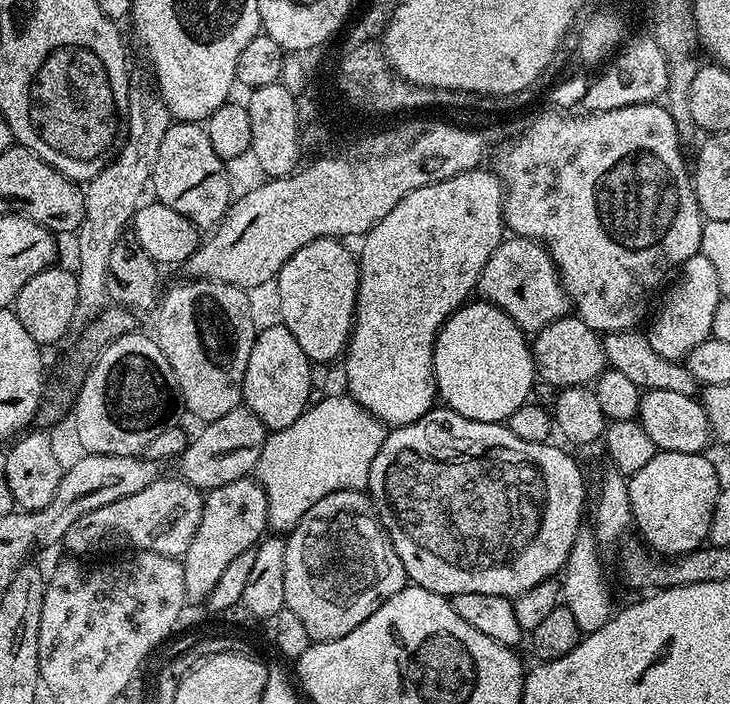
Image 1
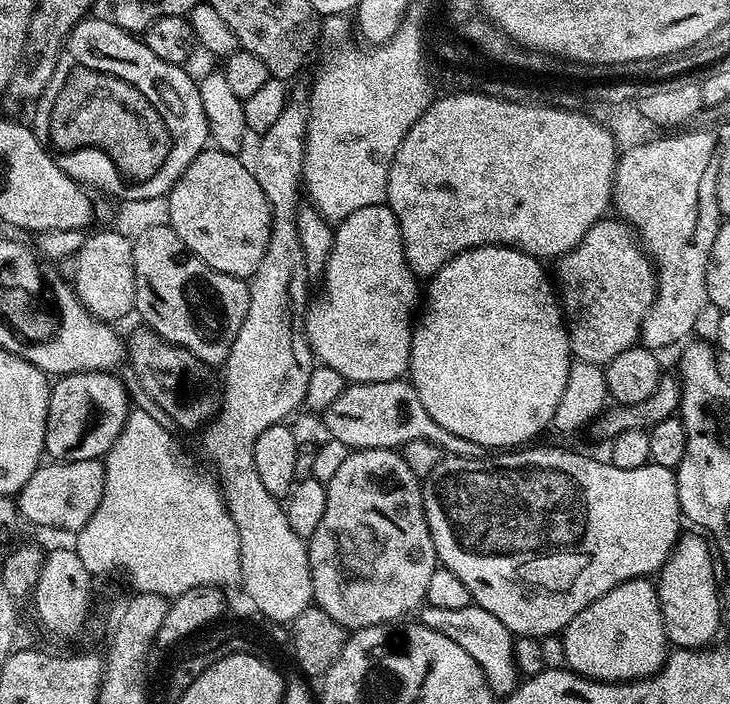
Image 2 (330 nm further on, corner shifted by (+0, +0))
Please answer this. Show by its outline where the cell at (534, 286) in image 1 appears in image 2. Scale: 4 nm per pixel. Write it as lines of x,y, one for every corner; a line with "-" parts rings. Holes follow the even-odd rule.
601,218
586,238
555,261
554,284
564,309
572,355
606,366
639,341
640,327
656,301
656,270
631,228
619,218

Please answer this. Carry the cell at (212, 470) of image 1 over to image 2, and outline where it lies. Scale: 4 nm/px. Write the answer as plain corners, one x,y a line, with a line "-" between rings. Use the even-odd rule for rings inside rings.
401,378
390,382
366,382
365,384
349,383
334,398
334,402
322,413
324,424
328,427
328,436
342,442
349,448
395,448
403,449
404,445
415,440
425,440
440,448
441,453
462,458
481,459
486,450
478,442
470,442
470,438
462,438
458,434
450,434
422,406
422,398
418,398
418,390
407,379

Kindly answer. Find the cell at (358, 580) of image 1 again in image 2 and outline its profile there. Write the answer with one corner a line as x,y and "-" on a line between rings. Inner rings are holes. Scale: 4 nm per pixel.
357,448
349,451
346,459
338,466
334,478
326,482
326,514
322,514
322,522
318,522
318,530
314,530
314,534
307,537
306,543
315,607
326,610
326,614
330,614
330,618
334,618
334,622
338,622
345,630
392,624
403,621
407,617
404,616
407,612
415,613
425,603
426,585
430,583
430,574
434,574
434,570
438,567
434,538
430,538
430,526
426,522
424,513
424,490
421,477
416,475
416,471
404,457
403,451
395,448

